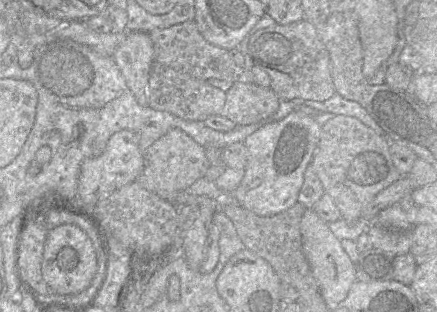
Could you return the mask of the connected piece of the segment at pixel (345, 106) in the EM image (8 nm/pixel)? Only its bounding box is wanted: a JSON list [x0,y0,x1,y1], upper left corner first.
[293,93,387,138]

